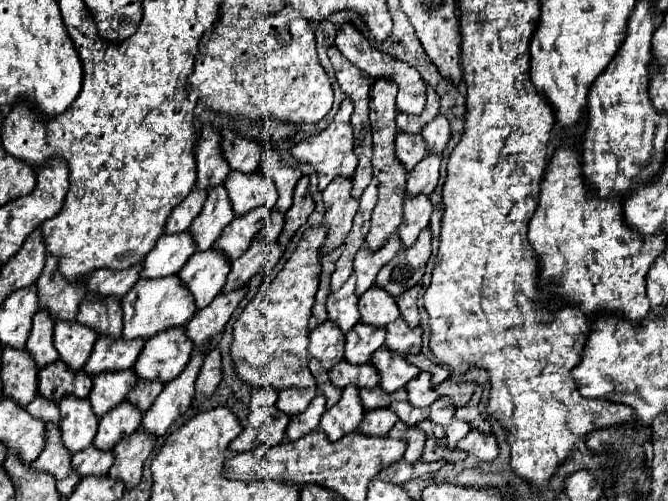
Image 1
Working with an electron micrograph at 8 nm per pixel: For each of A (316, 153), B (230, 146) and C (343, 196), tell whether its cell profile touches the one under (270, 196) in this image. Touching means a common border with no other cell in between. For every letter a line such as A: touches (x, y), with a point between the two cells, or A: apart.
A: apart
B: touches (245, 172)
C: apart

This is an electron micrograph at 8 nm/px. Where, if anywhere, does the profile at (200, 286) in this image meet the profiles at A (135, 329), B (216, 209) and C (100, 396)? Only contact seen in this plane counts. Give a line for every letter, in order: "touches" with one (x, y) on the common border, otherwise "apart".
A: touches (188, 289)
B: touches (205, 250)
C: apart

